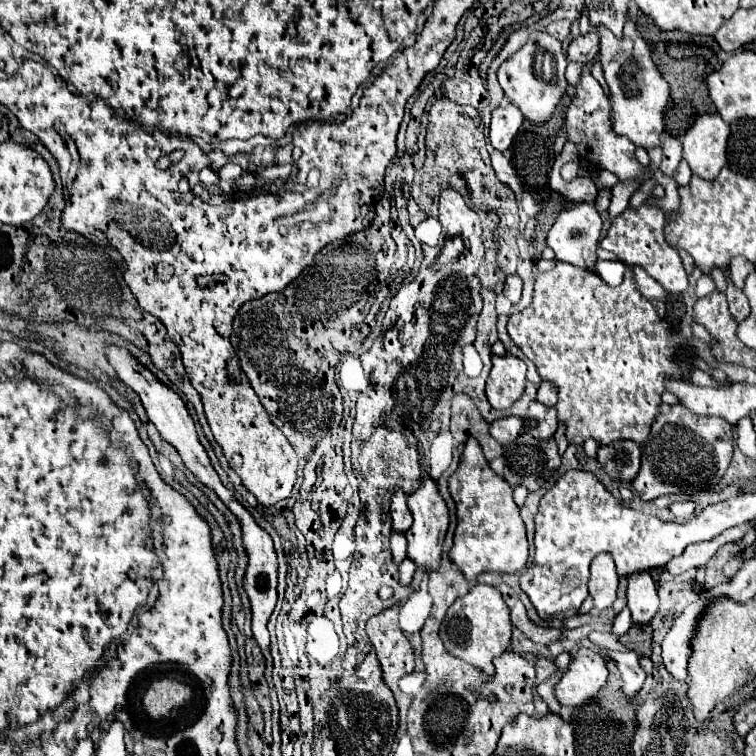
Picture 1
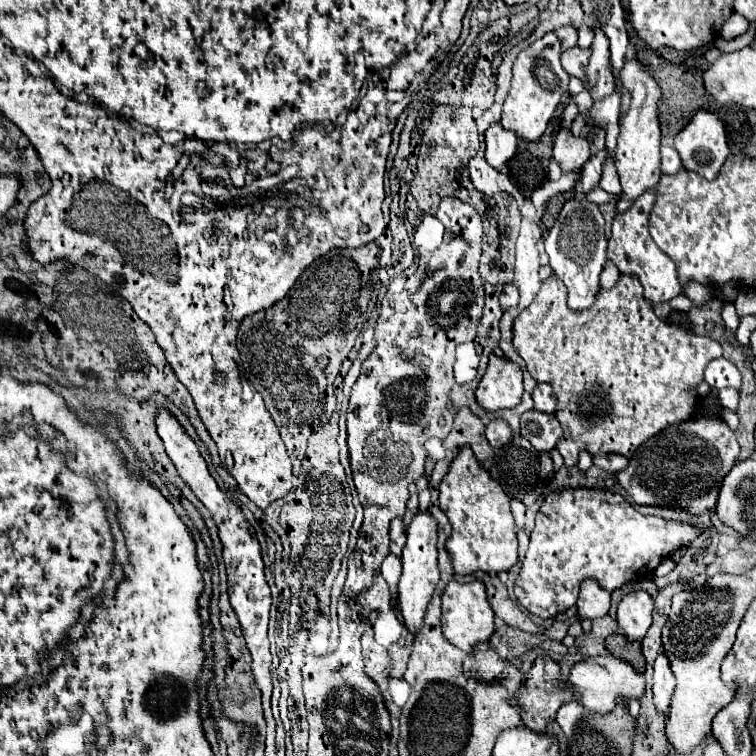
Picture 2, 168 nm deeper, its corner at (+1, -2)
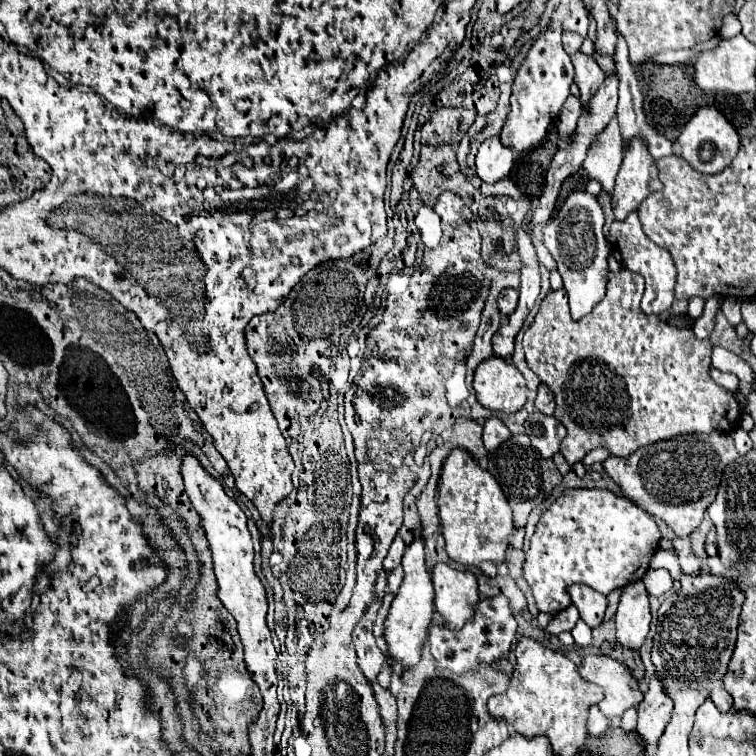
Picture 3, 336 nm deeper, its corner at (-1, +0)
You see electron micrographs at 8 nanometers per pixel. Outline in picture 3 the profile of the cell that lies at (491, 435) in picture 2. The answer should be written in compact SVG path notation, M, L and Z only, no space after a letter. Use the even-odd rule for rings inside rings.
M490 417L484 423L484 445L488 451L494 451L508 437L510 437L510 431L498 417Z

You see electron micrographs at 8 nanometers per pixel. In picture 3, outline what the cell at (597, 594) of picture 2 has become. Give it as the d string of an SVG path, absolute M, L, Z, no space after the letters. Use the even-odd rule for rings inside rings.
M572 585L570 587L570 597L572 603L576 601L576 609L580 611L580 619L590 625L590 627L598 627L604 621L604 611L608 607L608 599L586 587L586 585Z

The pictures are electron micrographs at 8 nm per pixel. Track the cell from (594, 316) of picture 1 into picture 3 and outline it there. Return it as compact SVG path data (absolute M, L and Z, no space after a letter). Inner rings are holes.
M620 269L620 273L610 273L610 283L608 283L606 297L592 309L592 313L588 313L580 321L574 321L570 317L570 311L568 311L566 289L550 291L542 299L540 309L538 309L532 325L524 333L522 343L524 343L526 363L540 377L540 381L546 383L556 393L556 411L554 411L554 417L558 417L558 421L562 421L562 425L568 429L568 435L562 439L562 445L560 445L560 453L564 455L564 459L566 459L568 465L574 465L574 463L582 461L586 457L586 453L590 453L596 447L604 447L604 449L608 449L616 457L628 457L638 447L650 445L650 443L660 441L660 439L670 439L670 437L676 437L680 433L710 433L712 429L718 429L718 431L724 431L724 433L734 433L738 429L738 425L740 425L740 405L738 405L738 401L734 399L732 393L728 393L726 389L722 389L720 385L716 385L710 379L710 375L708 375L710 355L712 355L712 343L710 343L710 339L696 339L694 333L692 333L692 328L678 328L670 325L666 321L662 321L662 319L658 319L656 315L642 313L642 309L640 309L640 297L642 297L642 293L644 293L644 281L642 281L642 277L638 273L626 271L626 269Z

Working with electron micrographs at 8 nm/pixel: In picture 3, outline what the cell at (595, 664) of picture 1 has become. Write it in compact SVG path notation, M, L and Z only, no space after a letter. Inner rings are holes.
M586 655L578 671L582 679L604 689L604 699L598 707L608 719L622 717L628 707L636 707L642 701L638 681L630 675L630 669L612 657Z

